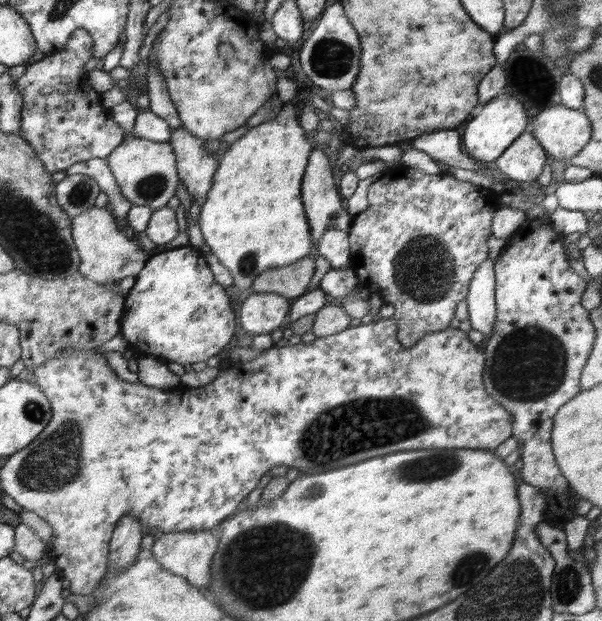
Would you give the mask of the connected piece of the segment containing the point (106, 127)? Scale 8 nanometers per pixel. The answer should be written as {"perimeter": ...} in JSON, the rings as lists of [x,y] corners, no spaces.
{"perimeter":[[[78,30],[69,39],[65,49],[56,54],[44,56],[42,60],[27,66],[26,72],[16,81],[16,88],[22,94],[24,107],[21,110],[20,136],[25,139],[45,170],[56,173],[68,169],[78,161],[107,159],[124,142],[122,133],[114,131],[112,121],[84,121],[90,109],[96,105],[96,91],[84,90],[87,75],[84,65],[92,57],[92,38],[86,30]]]}

